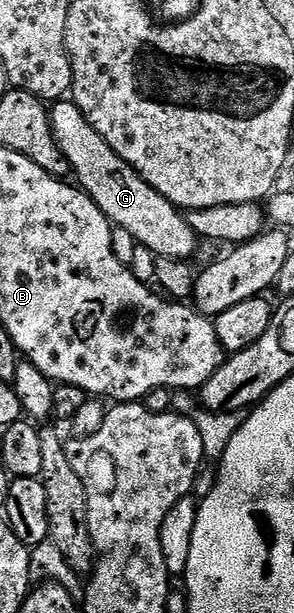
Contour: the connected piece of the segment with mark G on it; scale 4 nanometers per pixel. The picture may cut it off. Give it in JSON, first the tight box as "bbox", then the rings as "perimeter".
{"bbox":[51,101,198,260],"perimeter":[[[60,101],[51,108],[52,132],[56,138],[56,144],[60,147],[60,153],[64,156],[67,166],[76,170],[79,186],[102,209],[102,213],[108,218],[109,223],[126,229],[135,238],[137,244],[145,246],[157,257],[191,260],[191,255],[196,251],[198,237],[194,229],[190,229],[185,212],[176,207],[162,193],[157,191],[140,176],[116,150],[105,141],[88,123],[86,116],[82,114],[75,102]]]}

